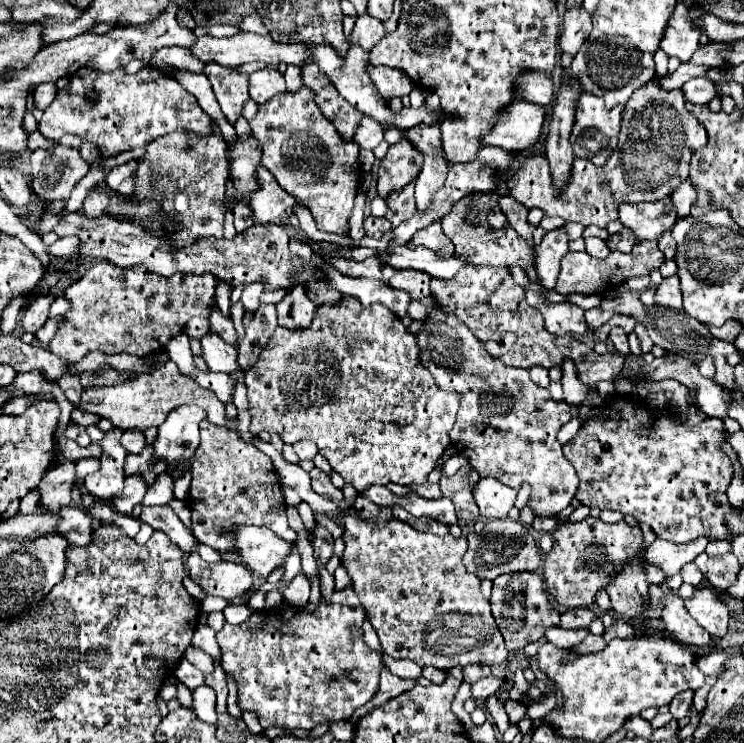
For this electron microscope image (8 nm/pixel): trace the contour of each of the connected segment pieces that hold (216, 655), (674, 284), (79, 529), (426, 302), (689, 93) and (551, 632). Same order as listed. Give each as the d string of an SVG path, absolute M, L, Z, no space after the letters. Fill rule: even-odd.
M199 625L197 627L197 633L193 635L193 647L203 649L217 663L221 663L221 649L219 649L219 645L215 641L215 631L209 625Z
M677 275L661 281L661 285L655 291L655 303L671 309L681 309L681 289Z
M65 505L63 509L55 511L55 517L59 519L57 523L57 533L61 533L69 545L85 545L89 543L89 533L93 533L91 527L91 517L71 505Z
M426 297L423 299L423 305L420 302L412 302L408 308L408 316L413 320L423 321L427 319L429 315L429 309L433 307L433 299Z
M695 77L695 79L689 79L683 87L681 87L683 95L687 97L687 101L695 103L695 105L705 105L709 103L717 93L715 93L715 87L713 87L713 81L705 79L705 77Z
M553 627L553 629L547 629L545 631L545 637L549 643L557 645L557 647L569 647L571 643L579 643L583 637L587 635L587 631L581 631L581 629L561 629L561 627Z

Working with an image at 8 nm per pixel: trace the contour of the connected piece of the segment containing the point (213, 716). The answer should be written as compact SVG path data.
M201 685L193 689L193 709L199 713L197 717L215 723L217 721L217 711L215 711L215 691L207 685Z

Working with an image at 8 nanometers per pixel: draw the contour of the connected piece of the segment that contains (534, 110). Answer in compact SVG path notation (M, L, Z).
M517 101L513 109L505 109L497 129L485 137L485 145L497 145L507 151L525 151L533 153L533 147L539 143L541 129L545 121L545 107Z

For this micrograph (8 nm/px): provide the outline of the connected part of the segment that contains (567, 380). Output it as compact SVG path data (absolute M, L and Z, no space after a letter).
M565 361L565 363L563 363L563 379L561 379L561 385L563 385L565 401L567 401L569 405L579 405L579 403L585 401L587 385L583 385L583 383L577 379L577 371L575 371L573 361Z

